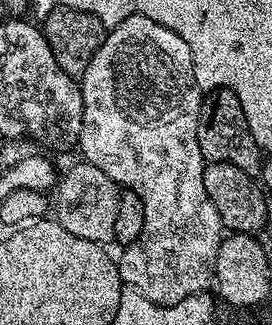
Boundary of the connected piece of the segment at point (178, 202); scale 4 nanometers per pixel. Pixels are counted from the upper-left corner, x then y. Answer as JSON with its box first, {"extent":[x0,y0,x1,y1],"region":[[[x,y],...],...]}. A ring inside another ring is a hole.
{"extent":[78,16,224,304],"region":[[[129,16],[124,18],[114,28],[106,33],[106,40],[96,50],[92,62],[88,62],[88,70],[80,77],[80,87],[82,90],[82,105],[84,114],[82,115],[82,129],[78,144],[84,155],[85,163],[100,166],[108,178],[112,178],[123,189],[137,192],[138,197],[144,202],[144,226],[140,230],[140,238],[136,242],[125,245],[121,249],[122,257],[117,257],[118,273],[123,285],[127,289],[139,292],[144,298],[148,298],[153,304],[179,304],[184,298],[197,296],[205,293],[211,287],[214,278],[214,263],[216,254],[220,250],[224,239],[224,222],[214,205],[214,197],[211,189],[206,189],[206,180],[202,175],[208,169],[207,161],[203,160],[200,154],[200,142],[198,141],[198,119],[202,109],[203,91],[194,81],[194,63],[192,62],[192,50],[180,34],[168,30],[168,26],[160,26],[160,22],[152,22],[152,18],[147,16]]]}

